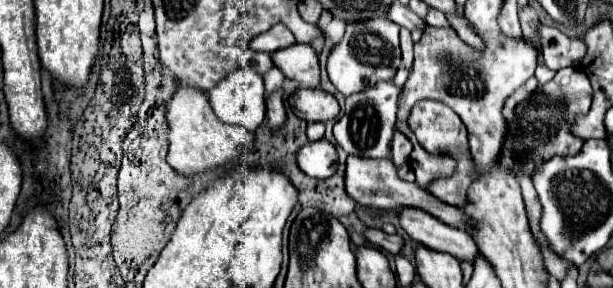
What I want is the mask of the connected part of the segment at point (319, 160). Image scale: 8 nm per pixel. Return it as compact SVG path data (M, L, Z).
M325 138L305 144L297 154L299 168L317 180L327 180L337 172L337 150Z

